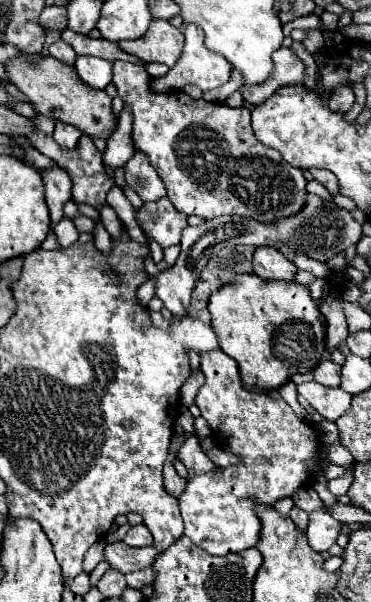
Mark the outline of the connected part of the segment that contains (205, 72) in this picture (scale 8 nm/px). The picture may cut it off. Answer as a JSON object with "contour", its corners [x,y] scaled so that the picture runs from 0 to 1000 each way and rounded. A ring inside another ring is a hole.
{"contour":[[[504,42],[499,45],[499,78],[493,78],[493,88],[482,95],[482,101],[456,115],[450,125],[439,128],[423,128],[407,135],[407,148],[418,154],[445,154],[450,148],[488,148],[499,145],[504,138],[526,138],[531,145],[542,145],[542,151],[563,151],[563,148],[580,148],[601,138],[612,138],[617,131],[617,121],[623,121],[623,105],[596,95],[590,88],[580,85],[563,85],[547,71],[547,51],[531,45],[531,42]]]}

